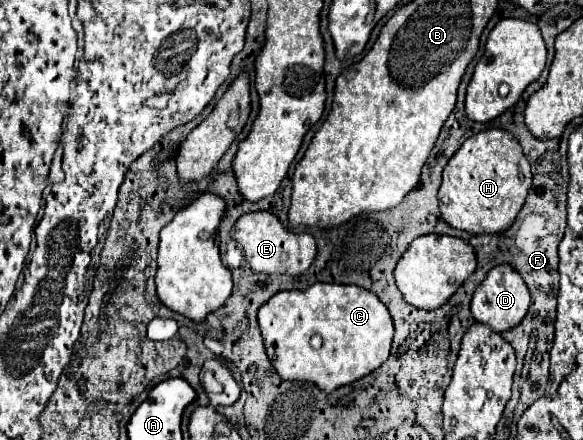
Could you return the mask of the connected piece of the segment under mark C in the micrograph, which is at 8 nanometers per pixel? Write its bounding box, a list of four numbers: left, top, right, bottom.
[258,283,394,391]

